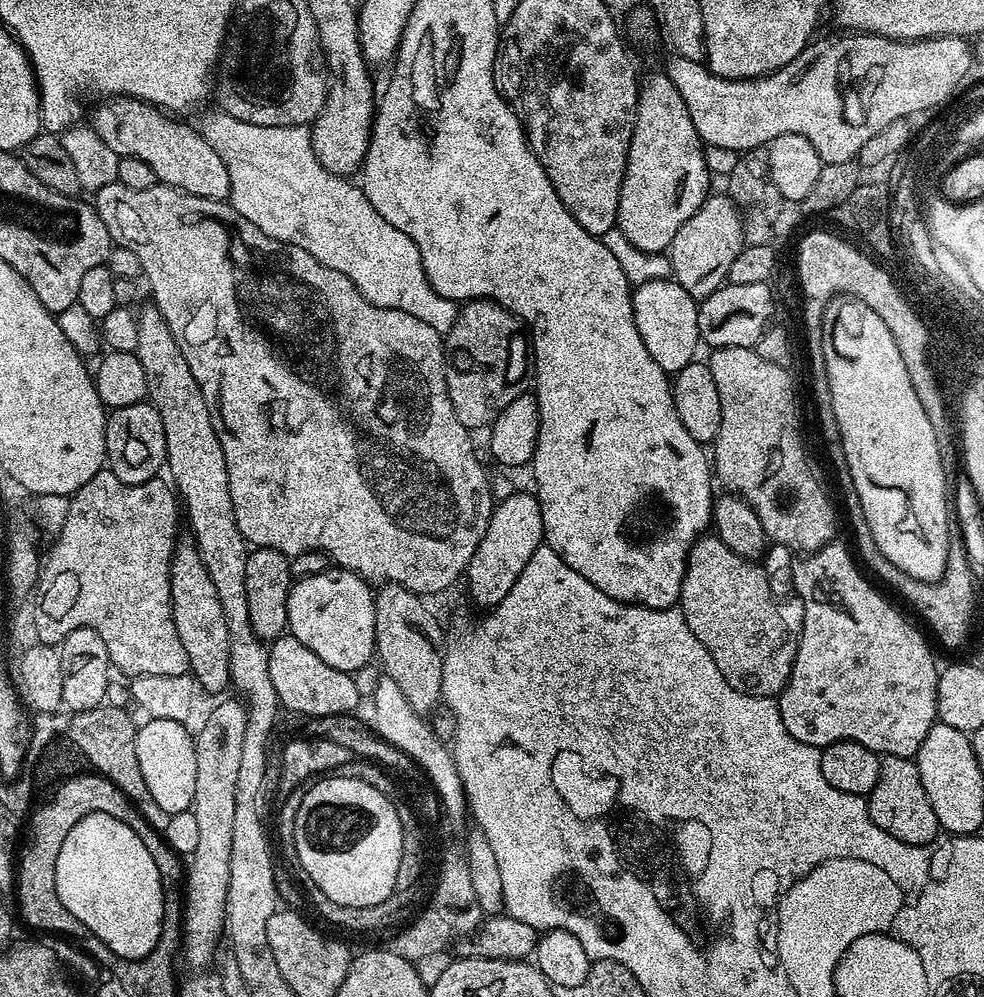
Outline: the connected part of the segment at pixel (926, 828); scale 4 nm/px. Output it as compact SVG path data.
M884 756L880 761L877 784L866 799L874 826L886 830L886 834L898 838L898 842L931 844L941 835L942 829L934 814L934 806L930 806L930 798L926 798L926 790L922 790L922 778L916 769L915 759L906 756Z

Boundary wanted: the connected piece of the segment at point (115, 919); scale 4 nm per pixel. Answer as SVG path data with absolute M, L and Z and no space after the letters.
M92 812L77 822L70 834L66 834L66 842L62 842L58 850L56 893L58 898L62 898L66 910L70 910L70 914L74 914L89 933L100 938L115 956L124 960L143 960L160 941L166 917L158 866L154 866L150 850L142 846L142 838L138 838L126 822L110 818L110 814Z

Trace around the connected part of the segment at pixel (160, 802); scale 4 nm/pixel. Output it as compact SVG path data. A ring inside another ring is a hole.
M151 718L145 719L145 724L141 723L136 729L136 757L138 758L138 770L142 774L142 778L146 784L146 790L150 792L150 798L154 800L159 808L166 810L169 814L174 812L187 812L192 807L192 799L194 798L195 790L195 772L196 772L196 746L197 741L190 733L187 732L185 725L179 720L154 720Z

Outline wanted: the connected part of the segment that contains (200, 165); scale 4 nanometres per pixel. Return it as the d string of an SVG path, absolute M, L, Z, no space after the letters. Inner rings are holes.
M116 98L111 101L113 104L104 104L92 116L91 127L100 135L102 142L114 150L116 156L129 156L138 158L154 170L157 181L161 184L169 184L172 188L177 188L183 192L188 192L191 196L206 200L224 202L230 196L230 180L226 174L226 168L220 155L206 142L199 131L179 124L179 119L165 114L161 109L145 104L143 100L133 100L131 98Z

